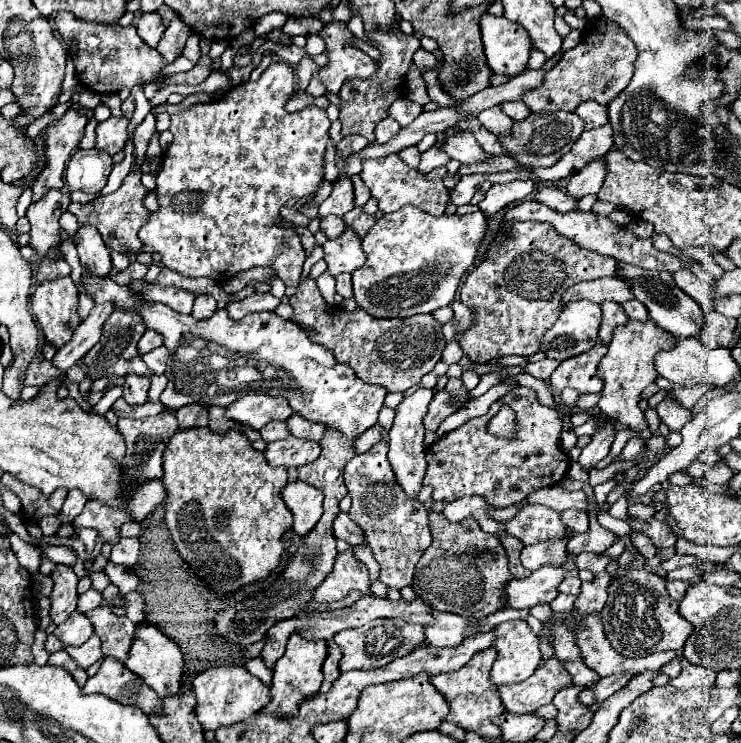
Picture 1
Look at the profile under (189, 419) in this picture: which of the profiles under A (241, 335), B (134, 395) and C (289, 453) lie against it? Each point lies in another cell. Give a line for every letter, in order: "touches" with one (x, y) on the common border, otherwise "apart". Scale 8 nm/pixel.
A: touches (192, 403)
B: apart
C: apart

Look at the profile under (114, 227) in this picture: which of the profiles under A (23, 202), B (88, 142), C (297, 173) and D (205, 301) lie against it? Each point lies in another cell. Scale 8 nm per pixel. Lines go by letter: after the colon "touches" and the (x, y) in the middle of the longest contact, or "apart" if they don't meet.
A: apart
B: apart
C: touches (140, 228)
D: apart

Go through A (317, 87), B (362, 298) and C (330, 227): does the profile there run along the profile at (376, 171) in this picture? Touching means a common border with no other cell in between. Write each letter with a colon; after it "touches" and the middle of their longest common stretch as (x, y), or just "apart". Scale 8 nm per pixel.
A: apart
B: touches (418, 209)
C: apart

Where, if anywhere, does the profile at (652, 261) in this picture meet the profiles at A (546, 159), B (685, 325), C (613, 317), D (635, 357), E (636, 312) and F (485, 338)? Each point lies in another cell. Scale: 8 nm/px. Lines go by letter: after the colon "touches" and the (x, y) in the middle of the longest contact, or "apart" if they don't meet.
A: apart
B: touches (644, 267)
C: apart
D: apart
E: apart
F: touches (568, 238)

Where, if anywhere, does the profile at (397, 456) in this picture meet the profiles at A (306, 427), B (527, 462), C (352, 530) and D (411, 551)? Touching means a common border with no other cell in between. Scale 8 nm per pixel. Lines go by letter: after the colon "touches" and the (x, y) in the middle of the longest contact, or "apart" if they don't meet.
A: apart
B: touches (426, 466)
C: apart
D: touches (395, 475)

